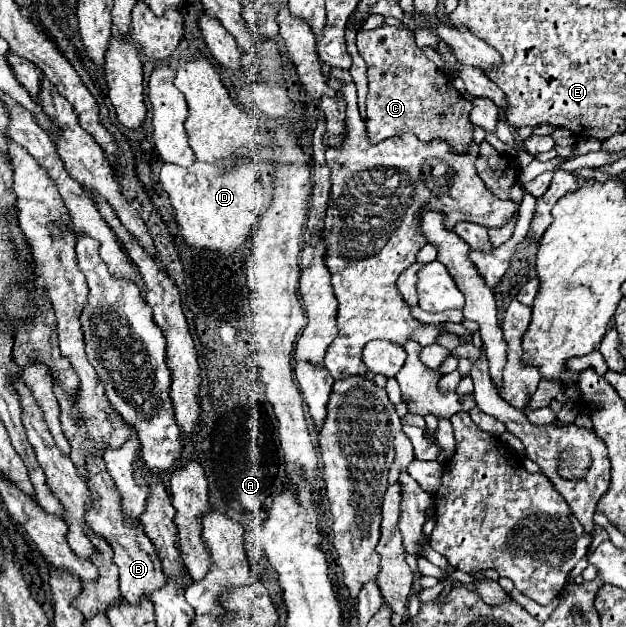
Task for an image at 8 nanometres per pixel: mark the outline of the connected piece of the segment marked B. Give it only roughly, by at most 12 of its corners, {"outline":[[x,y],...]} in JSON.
{"outline":[[100,449],[86,461],[86,523],[114,551],[136,605],[166,581],[146,533],[124,521]]}

